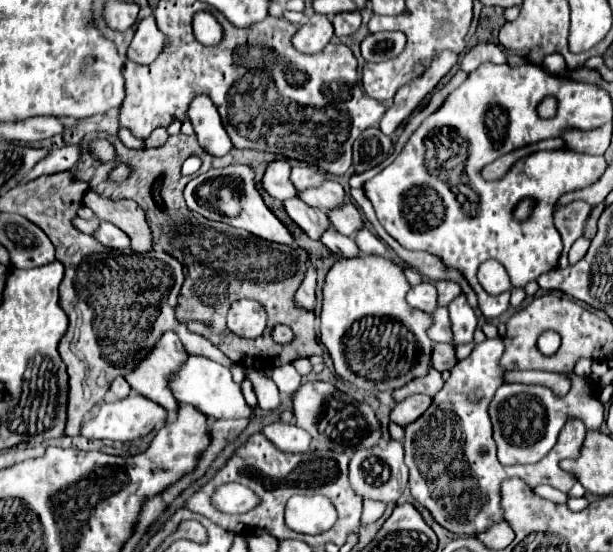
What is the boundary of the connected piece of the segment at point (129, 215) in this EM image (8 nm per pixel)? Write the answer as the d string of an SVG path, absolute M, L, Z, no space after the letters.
M87 192L83 204L89 206L101 220L125 230L131 238L131 248L135 252L149 252L153 248L153 236L147 222L147 214L135 200L115 202L95 192Z

